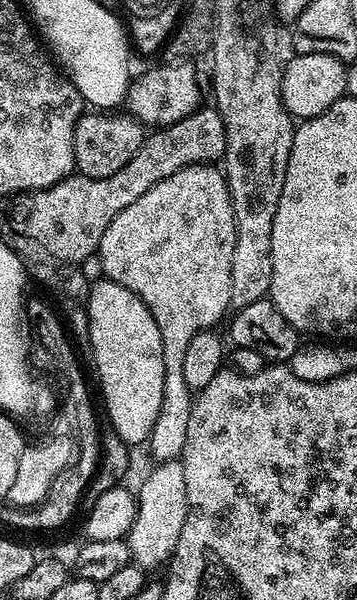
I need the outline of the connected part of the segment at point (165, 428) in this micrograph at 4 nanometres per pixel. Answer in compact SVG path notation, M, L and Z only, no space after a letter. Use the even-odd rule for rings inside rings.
M208 163L185 167L180 169L180 173L172 173L172 177L164 177L164 181L152 185L152 189L148 189L148 193L144 193L144 197L132 201L132 205L128 205L128 209L124 209L124 213L120 213L120 217L116 217L116 221L112 221L112 225L108 225L108 229L104 229L104 237L100 241L96 254L98 260L104 265L105 278L124 285L124 289L132 289L132 293L136 293L136 297L140 297L140 301L144 301L144 305L148 305L148 313L152 313L152 317L156 321L156 329L160 329L160 345L164 349L164 401L160 401L160 417L156 417L156 425L152 425L152 433L148 440L148 448L150 447L151 453L155 455L155 460L177 460L184 449L184 437L188 437L188 417L192 417L192 405L194 404L194 395L184 382L184 357L192 337L196 337L196 333L201 331L217 328L219 326L217 323L222 318L225 320L231 310L232 253L236 249L237 236L234 210L225 174L217 166Z

